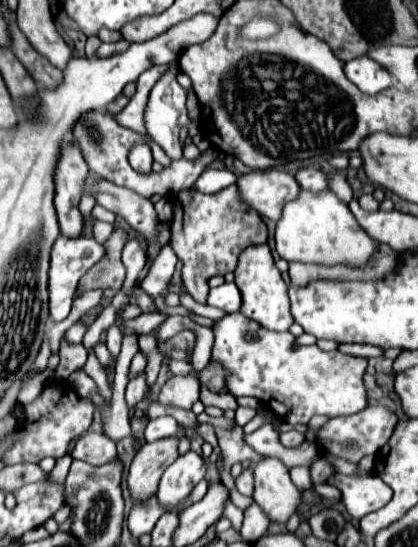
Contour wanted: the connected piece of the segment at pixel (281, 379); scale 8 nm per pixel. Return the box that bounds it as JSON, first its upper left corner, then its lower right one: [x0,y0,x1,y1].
[210,313,368,425]

